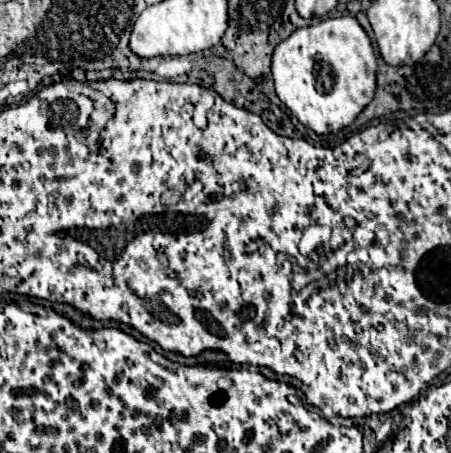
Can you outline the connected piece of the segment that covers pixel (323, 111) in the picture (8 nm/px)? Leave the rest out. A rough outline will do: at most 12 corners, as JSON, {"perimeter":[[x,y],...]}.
{"perimeter":[[354,17],[276,45],[276,95],[318,135],[352,125],[376,93]]}

